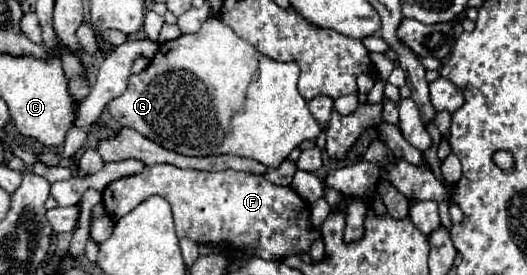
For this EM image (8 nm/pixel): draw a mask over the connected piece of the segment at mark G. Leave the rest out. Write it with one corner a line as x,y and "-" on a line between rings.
208,18
198,32
182,34
172,42
160,44
148,68
130,76
128,90
110,102
108,112
124,128
132,128
166,150
184,156
236,154
268,168
278,168
300,142
314,140
322,132
296,88
298,76
300,68
296,62
276,62
238,38
218,18

